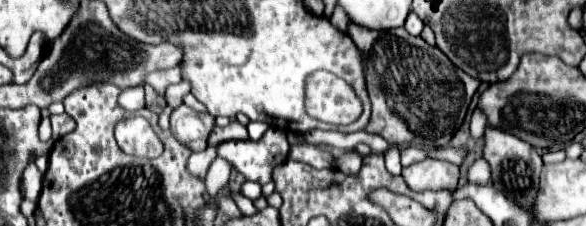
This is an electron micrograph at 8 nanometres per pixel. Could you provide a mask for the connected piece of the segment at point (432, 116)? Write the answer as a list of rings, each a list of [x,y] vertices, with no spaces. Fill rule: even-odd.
[[[350,23],[348,35],[364,57],[366,87],[372,101],[372,117],[366,131],[384,137],[396,147],[446,147],[462,125],[480,81],[450,65],[438,47],[430,47],[424,39],[412,37],[404,27],[384,33]]]

